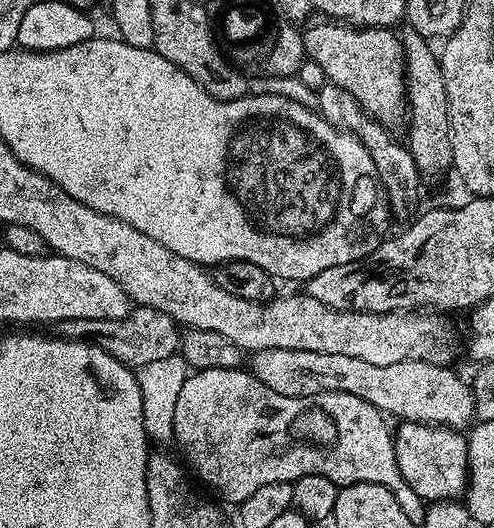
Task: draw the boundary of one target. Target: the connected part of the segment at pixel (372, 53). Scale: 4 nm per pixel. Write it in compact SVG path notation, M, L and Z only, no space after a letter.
M318 21L302 31L302 40L306 58L316 61L324 69L327 80L340 89L348 89L352 97L364 108L373 119L378 119L385 127L393 128L394 123L403 122L406 110L406 54L402 51L402 41L388 27L356 27L341 21Z

